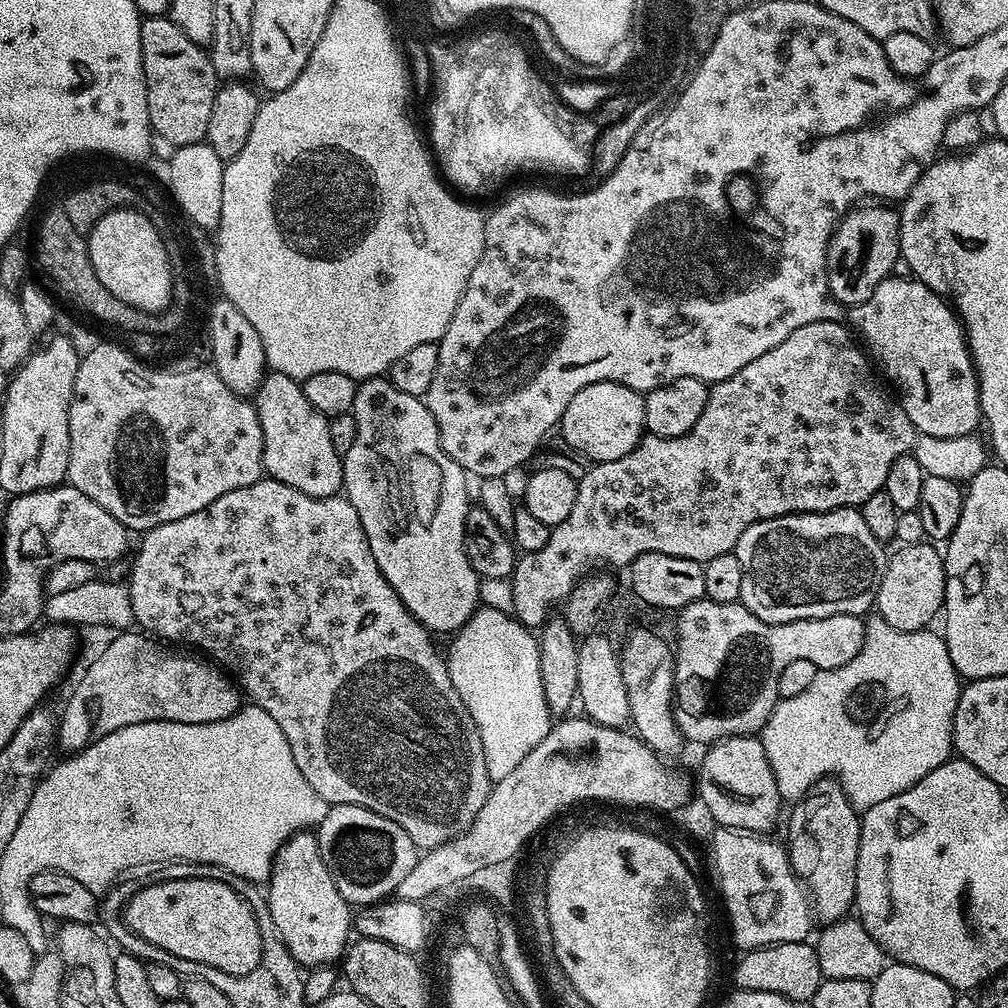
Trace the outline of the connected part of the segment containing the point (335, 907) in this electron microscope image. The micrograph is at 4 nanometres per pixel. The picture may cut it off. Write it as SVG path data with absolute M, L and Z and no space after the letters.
M298 831L280 847L266 881L266 895L280 941L299 965L311 970L320 964L335 965L343 957L350 943L348 928L350 932L354 912L338 894L338 886L322 862L315 831Z

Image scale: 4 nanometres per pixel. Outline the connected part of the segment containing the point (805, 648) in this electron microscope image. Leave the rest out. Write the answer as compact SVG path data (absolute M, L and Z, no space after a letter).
M710 599L695 600L679 609L676 620L676 644L674 643L674 667L676 685L674 700L676 725L684 735L685 741L703 746L711 746L728 736L751 736L759 733L770 714L776 708L774 689L778 674L790 662L806 658L814 662L817 670L846 666L858 650L862 650L865 621L850 614L834 614L830 618L810 618L798 622L771 624L762 622L749 608L737 602L719 604Z

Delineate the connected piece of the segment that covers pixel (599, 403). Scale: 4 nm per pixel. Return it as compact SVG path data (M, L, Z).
M594 382L570 398L570 406L566 406L562 414L558 432L564 435L570 447L577 448L572 450L581 457L589 456L589 461L622 458L622 454L630 454L641 436L645 435L644 396L618 382Z

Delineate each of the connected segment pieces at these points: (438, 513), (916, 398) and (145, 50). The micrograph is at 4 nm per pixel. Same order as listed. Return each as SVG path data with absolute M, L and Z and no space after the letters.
M371 376L368 380L359 381L356 385L356 393L354 394L350 415L352 415L356 423L356 433L354 434L354 446L350 446L350 450L346 450L342 454L344 461L344 486L342 492L352 503L354 510L358 510L358 522L362 522L362 530L366 530L366 538L370 542L370 550L374 554L374 562L378 562L378 570L382 570L386 582L390 582L390 586L394 586L394 590L398 594L398 598L402 598L406 610L410 610L410 614L414 614L414 618L423 628L428 629L433 634L439 634L439 632L455 634L469 617L476 612L478 605L481 603L479 596L481 577L476 575L474 566L469 562L466 546L464 545L466 518L470 507L470 501L468 501L469 477L466 475L464 468L458 466L458 462L454 462L454 458L450 458L450 454L446 454L446 450L442 450L438 424L434 422L434 416L430 414L430 410L425 406L423 399L398 390L398 386L394 386L391 379L384 376Z
M888 276L878 282L874 294L870 294L866 302L851 305L851 327L882 372L884 367L883 375L892 379L891 387L898 393L900 405L906 410L906 418L910 418L919 435L936 438L971 436L977 431L976 427L981 427L982 424L980 381L976 378L976 367L972 365L968 340L964 336L964 325L945 297L930 290L921 280L904 276Z
M167 15L150 16L140 21L140 41L142 42L142 62L146 78L146 102L152 123L152 131L168 144L184 148L187 144L199 145L208 135L210 110L218 87L218 77L212 57L201 45L195 44Z

